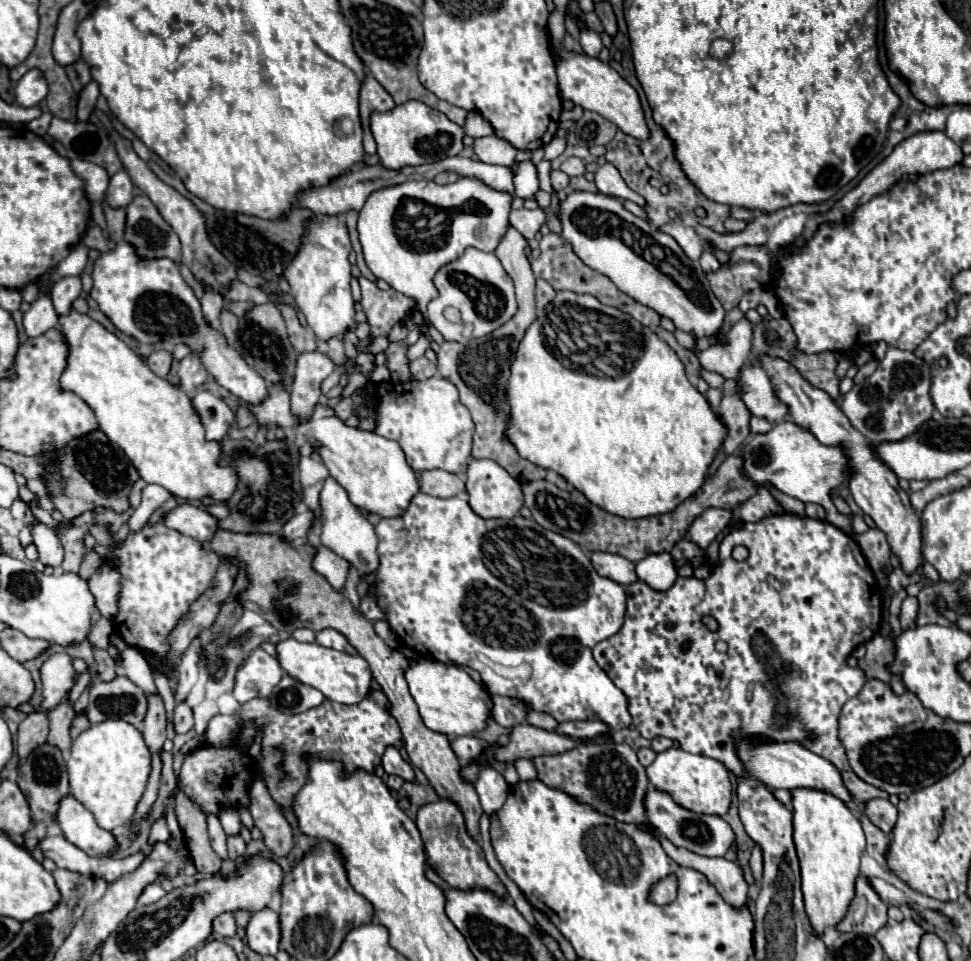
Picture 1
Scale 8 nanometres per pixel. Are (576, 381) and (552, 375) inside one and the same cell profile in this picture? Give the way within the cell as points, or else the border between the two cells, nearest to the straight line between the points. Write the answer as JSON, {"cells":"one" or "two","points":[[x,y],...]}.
{"cells":"one","points":[[564,379]]}

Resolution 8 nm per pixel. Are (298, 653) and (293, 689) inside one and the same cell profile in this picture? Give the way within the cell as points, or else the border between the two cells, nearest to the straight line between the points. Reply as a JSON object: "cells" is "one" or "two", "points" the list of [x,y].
{"cells":"two","points":[[284,673],[289,674],[295,680],[300,680],[303,684],[308,684],[320,690],[326,699]]}

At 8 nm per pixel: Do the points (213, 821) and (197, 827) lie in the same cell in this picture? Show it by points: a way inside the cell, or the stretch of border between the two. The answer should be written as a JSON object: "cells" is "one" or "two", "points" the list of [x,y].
{"cells":"two","points":[[206,815],[211,846],[213,847],[213,850],[217,853],[217,856],[219,856],[219,858],[221,858],[222,860]]}

